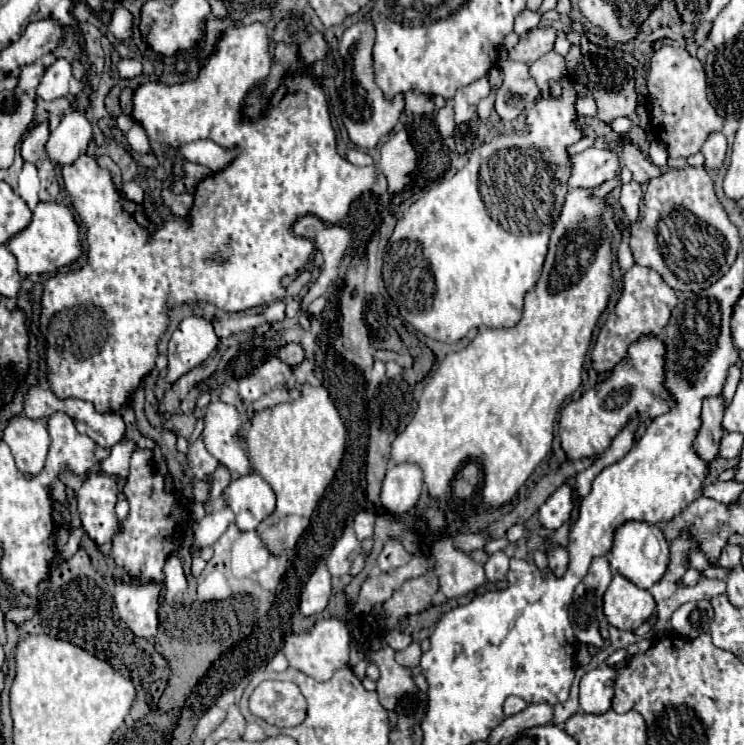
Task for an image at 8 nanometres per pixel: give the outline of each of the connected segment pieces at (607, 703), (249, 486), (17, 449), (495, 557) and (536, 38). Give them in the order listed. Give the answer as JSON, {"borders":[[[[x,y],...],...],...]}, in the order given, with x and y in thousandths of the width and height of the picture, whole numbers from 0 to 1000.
{"borders":[[[[808,894],[789,902],[781,910],[778,942],[786,956],[810,958],[821,950],[821,940],[827,929],[827,907],[829,907],[827,897]]],[[[343,631],[310,644],[300,668],[316,687],[321,711],[343,711],[370,685],[370,663]]],[[[17,558],[4,577],[4,591],[12,596],[23,628],[31,636],[46,640],[58,631],[66,601],[66,580],[58,564]]],[[[665,741],[657,746],[657,752],[652,754],[652,773],[657,781],[671,781],[679,776],[684,765],[684,749],[679,741]]],[[[719,38],[716,43],[706,46],[692,67],[684,70],[687,81],[703,81],[706,86],[719,83],[724,75],[743,67],[746,56],[746,38]]]]}

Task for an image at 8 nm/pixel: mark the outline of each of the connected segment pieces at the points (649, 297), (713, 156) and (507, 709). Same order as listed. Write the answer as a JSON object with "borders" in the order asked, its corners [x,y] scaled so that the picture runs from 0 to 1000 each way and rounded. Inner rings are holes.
{"borders":[[[[853,354],[837,368],[837,389],[829,403],[829,411],[824,419],[819,419],[813,435],[808,438],[797,472],[794,472],[794,491],[800,499],[819,499],[829,486],[835,486],[843,475],[843,467],[851,456],[856,456],[862,448],[886,448],[902,424],[905,411],[910,411],[910,397],[902,384],[886,373],[886,368],[875,360]]],[[[961,177],[961,180],[953,180],[945,199],[942,199],[945,209],[948,209],[948,223],[950,226],[958,226],[964,228],[972,215],[974,215],[974,204],[977,204],[977,188],[969,177]]],[[[684,934],[684,937],[679,940],[679,945],[676,945],[679,961],[690,961],[690,958],[706,953],[706,950],[708,950],[708,942],[706,942],[703,937],[695,937],[695,934]]]]}

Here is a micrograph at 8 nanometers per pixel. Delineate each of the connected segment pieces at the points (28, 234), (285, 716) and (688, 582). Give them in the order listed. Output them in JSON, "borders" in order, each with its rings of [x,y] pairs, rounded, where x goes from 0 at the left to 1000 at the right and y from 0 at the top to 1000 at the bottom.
{"borders":[[[[52,271],[44,282],[44,293],[36,306],[26,314],[15,317],[9,333],[23,346],[26,368],[63,368],[74,365],[82,357],[93,357],[98,349],[109,344],[106,325],[106,303],[101,298],[98,285],[87,274],[77,271]]],[[[359,913],[351,915],[337,932],[335,950],[337,958],[353,964],[356,969],[383,977],[407,969],[413,942],[407,932],[402,932],[402,921],[397,921],[397,915]]],[[[926,762],[926,765],[918,770],[918,776],[910,781],[910,787],[934,787],[942,776],[945,776],[945,770],[942,770],[940,765]]]]}

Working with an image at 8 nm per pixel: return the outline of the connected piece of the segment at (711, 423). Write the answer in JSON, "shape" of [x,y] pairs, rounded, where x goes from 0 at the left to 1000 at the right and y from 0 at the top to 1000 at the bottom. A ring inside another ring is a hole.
{"shape":[[[972,529],[961,534],[945,534],[945,550],[942,550],[942,574],[934,585],[934,607],[950,617],[964,617],[966,607],[966,591],[972,585],[969,564],[974,556],[974,537]]]}

